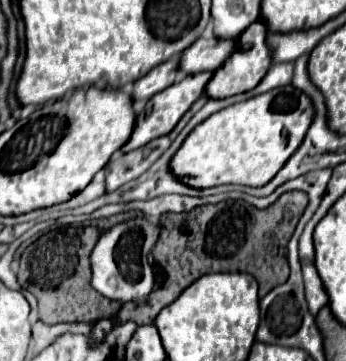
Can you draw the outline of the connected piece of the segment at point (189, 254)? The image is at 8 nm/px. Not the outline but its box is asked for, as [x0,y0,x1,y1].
[118,190,308,324]

